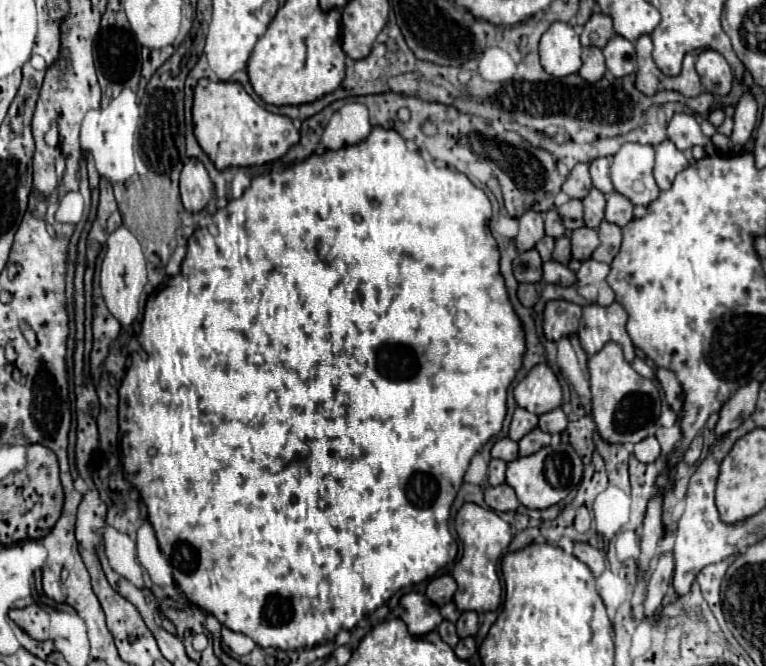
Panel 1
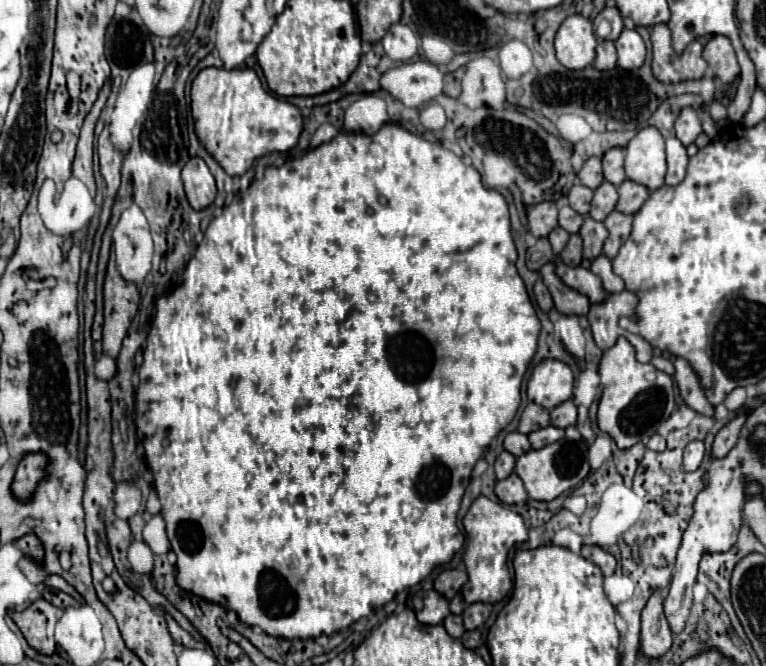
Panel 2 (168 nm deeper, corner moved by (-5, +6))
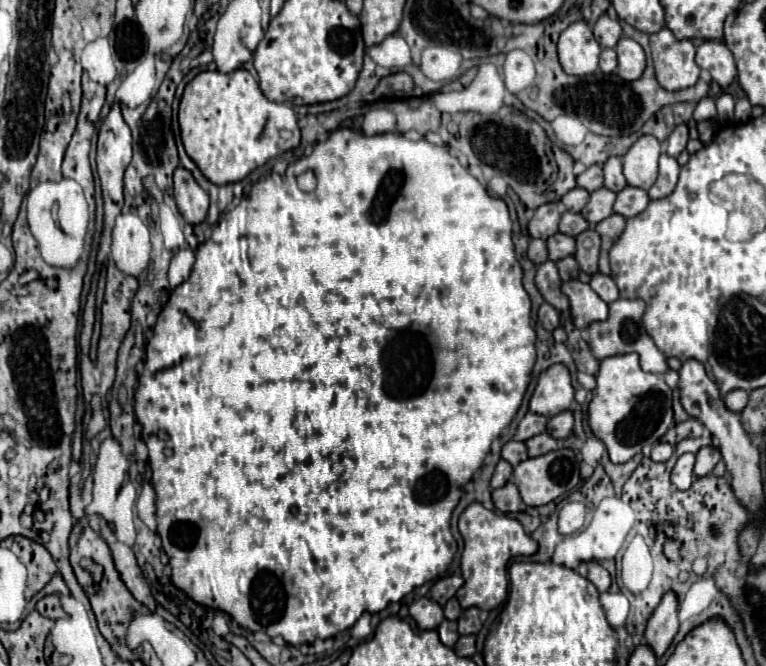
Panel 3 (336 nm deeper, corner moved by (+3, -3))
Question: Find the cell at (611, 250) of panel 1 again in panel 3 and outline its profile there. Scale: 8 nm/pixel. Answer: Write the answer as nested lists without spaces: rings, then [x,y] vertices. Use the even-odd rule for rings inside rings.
[[[612,214],[610,218],[606,218],[604,222],[596,224],[596,232],[602,238],[602,252],[600,252],[600,272],[602,274],[610,274],[610,266],[608,266],[608,252],[610,248],[618,242],[620,234],[624,232],[626,226],[626,218],[620,214]]]

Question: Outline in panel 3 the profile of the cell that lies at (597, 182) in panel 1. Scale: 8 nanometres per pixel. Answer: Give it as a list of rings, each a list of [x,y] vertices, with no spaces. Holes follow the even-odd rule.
[[[612,156],[604,164],[604,186],[612,192],[620,192],[626,186],[624,174],[622,174],[622,158]]]

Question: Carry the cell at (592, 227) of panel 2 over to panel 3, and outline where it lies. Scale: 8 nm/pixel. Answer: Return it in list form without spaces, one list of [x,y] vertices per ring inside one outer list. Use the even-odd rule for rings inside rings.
[[[588,228],[576,236],[574,258],[586,274],[598,272],[598,254],[600,254],[600,236],[594,228]]]

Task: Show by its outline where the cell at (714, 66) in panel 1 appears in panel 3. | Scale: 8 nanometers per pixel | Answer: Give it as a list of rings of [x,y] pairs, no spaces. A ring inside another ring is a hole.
[[[706,40],[700,44],[696,52],[696,64],[702,70],[708,70],[712,80],[720,84],[720,88],[728,88],[736,76],[736,66],[732,52],[720,40]]]

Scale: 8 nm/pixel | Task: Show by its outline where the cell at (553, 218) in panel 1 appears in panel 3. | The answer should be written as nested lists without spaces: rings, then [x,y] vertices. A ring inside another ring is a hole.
[[[564,212],[562,218],[560,218],[560,232],[566,234],[566,236],[578,236],[586,228],[590,228],[590,224],[580,214]]]

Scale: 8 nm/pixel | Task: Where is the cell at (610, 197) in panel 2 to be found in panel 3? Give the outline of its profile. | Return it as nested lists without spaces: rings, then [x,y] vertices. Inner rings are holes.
[[[600,188],[596,192],[590,194],[588,204],[584,206],[584,210],[580,212],[592,226],[602,222],[604,218],[608,218],[612,214],[612,204],[616,200],[616,194],[608,188]]]

